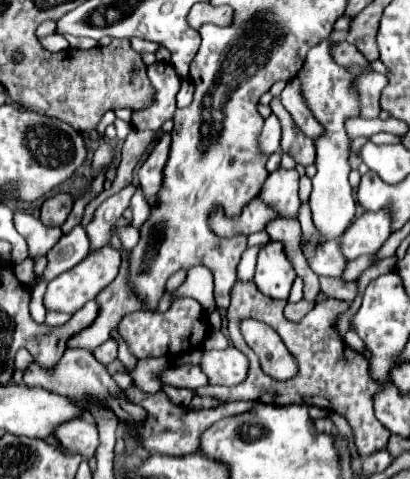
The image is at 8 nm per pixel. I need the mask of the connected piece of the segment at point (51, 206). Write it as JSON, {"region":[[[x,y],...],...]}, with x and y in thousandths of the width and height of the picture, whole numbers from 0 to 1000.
{"region":[[[137,405],[98,430],[98,459],[107,472],[151,472],[171,438],[176,438],[176,409]]]}

